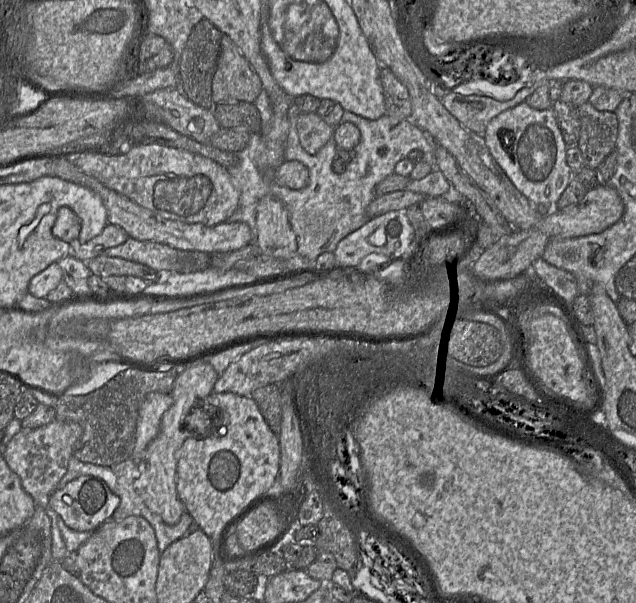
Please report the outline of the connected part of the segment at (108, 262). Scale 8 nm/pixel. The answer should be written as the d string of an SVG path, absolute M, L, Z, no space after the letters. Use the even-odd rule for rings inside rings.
M101 254L100 256L83 262L86 263L91 274L100 277L135 276L136 278L141 278L148 284L154 283L161 276L160 272L141 263L108 256L106 254Z

